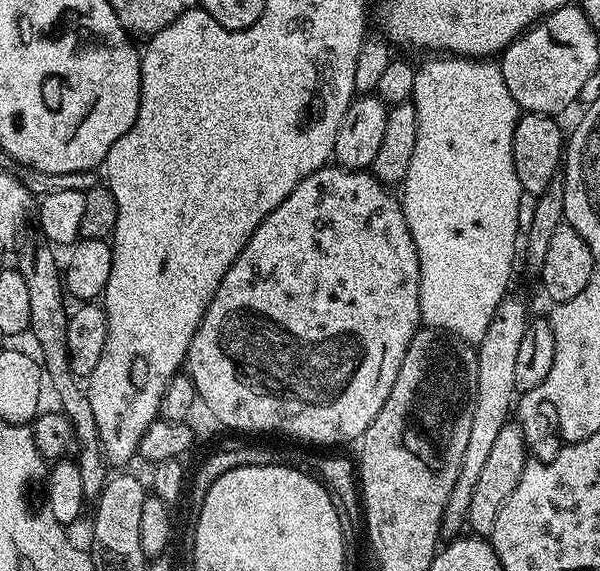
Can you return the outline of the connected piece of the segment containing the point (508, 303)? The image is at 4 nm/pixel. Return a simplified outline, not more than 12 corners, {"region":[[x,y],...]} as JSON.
{"region":[[497,304],[477,343],[473,429],[442,533],[467,526],[469,499],[517,402],[513,373],[527,306]]}

